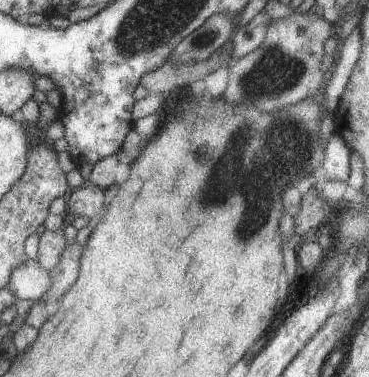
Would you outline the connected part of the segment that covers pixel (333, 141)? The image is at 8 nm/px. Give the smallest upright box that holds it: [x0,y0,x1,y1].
[321,131,351,182]

